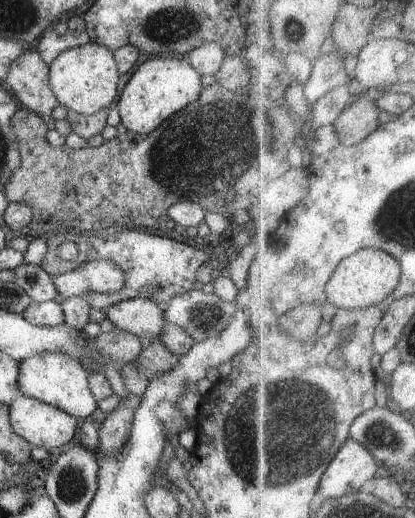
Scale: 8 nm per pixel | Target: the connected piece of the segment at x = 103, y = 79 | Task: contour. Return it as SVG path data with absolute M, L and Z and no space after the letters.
M90 42L81 47L67 49L61 52L51 62L49 82L59 104L74 110L79 114L90 115L102 108L111 106L118 98L119 75L118 66L112 53L105 45Z

